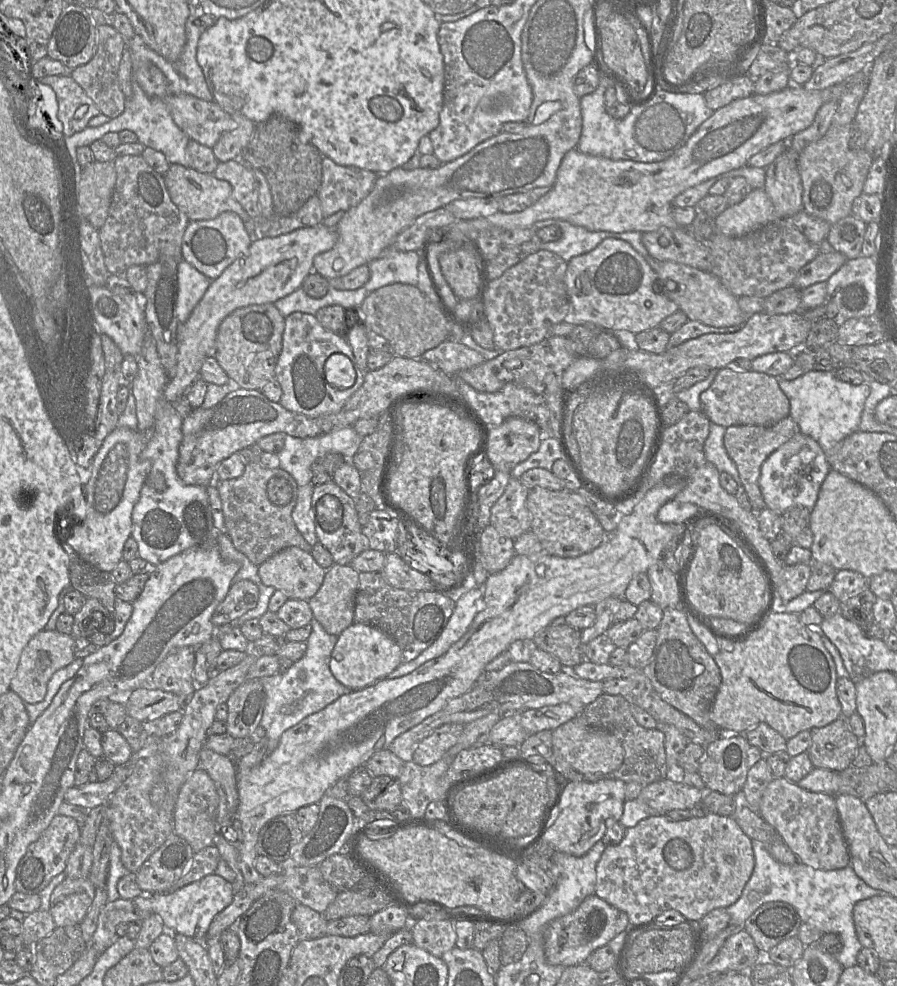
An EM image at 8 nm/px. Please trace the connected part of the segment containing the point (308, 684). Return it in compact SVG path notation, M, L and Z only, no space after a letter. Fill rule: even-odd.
M315 618L311 620L310 625L312 630L306 640L307 649L304 656L281 672L260 679L266 692L266 701L260 725L252 737L263 739L266 733L268 753L277 747L281 735L287 729L353 691L340 683L329 668L331 653L338 636L327 633ZM301 671L306 674L305 680L299 678Z

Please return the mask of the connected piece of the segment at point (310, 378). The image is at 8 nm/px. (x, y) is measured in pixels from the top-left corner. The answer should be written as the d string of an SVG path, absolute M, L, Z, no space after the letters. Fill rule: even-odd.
M293 312L285 317L282 349L275 367L275 378L282 389L279 403L285 409L308 417L336 413L362 385L369 370L361 370L358 367L353 350L345 337L347 334L325 329L312 314ZM334 353L346 355L353 363L357 375L355 383L349 388L338 389L325 377L325 362Z

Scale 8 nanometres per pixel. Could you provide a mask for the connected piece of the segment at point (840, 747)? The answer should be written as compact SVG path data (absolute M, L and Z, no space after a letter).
M841 716L824 727L812 728L810 732L811 744L807 753L814 768L842 771L852 765L860 744L847 718Z

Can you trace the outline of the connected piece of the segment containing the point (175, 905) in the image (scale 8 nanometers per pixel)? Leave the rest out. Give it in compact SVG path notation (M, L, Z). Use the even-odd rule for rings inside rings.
M213 873L174 892L142 894L134 899L118 899L108 902L99 914L97 928L89 946L102 954L117 940L116 928L119 924L143 921L153 914L161 917L167 931L204 941L213 919L232 903L233 897L232 883Z

